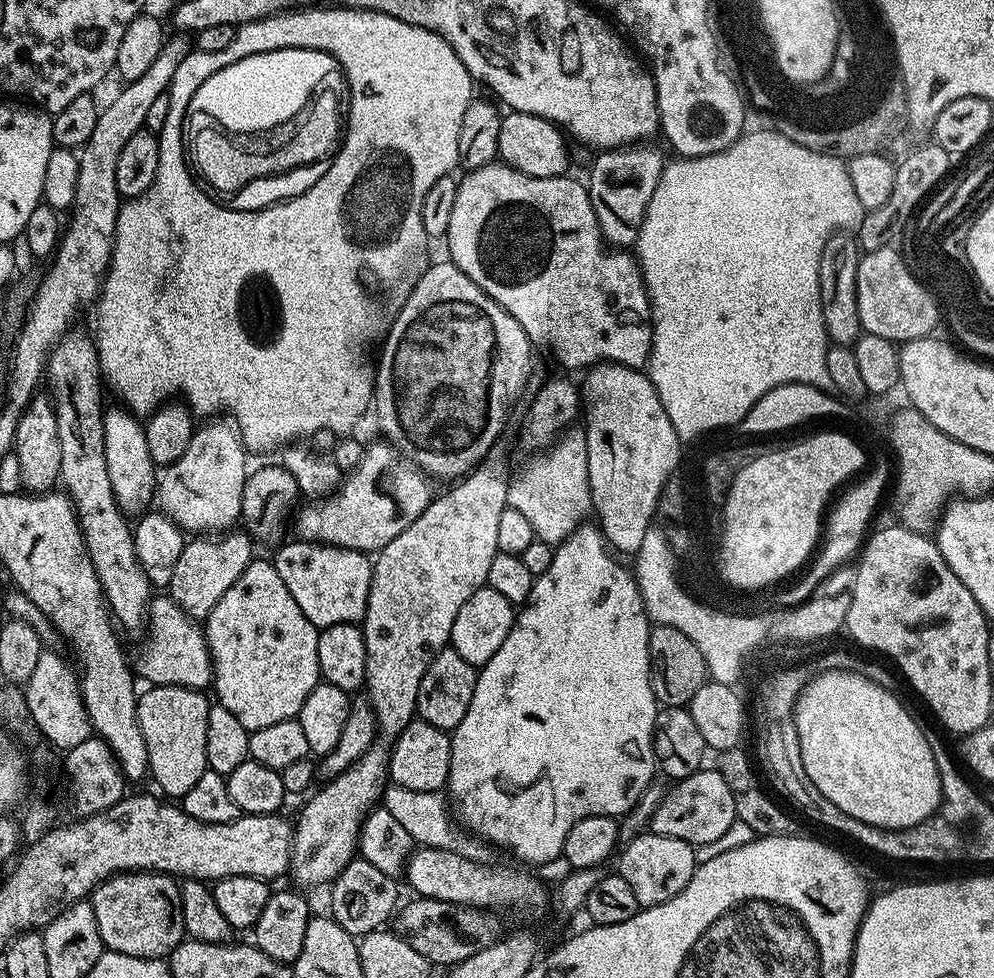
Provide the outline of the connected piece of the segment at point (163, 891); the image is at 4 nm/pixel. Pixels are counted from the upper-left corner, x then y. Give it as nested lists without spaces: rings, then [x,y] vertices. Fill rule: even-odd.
[[[155,870],[122,872],[105,880],[90,896],[105,949],[149,958],[171,954],[186,936],[180,887],[171,875]]]

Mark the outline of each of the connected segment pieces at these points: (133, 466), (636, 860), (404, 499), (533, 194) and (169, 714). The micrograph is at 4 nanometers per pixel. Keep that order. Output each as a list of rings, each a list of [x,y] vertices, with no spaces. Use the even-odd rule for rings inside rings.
[[[119,406],[120,408],[114,409],[109,407],[107,411],[104,413],[104,441],[106,442],[106,470],[110,474],[110,482],[112,483],[112,489],[114,490],[114,498],[119,503],[120,509],[122,509],[125,514],[132,518],[139,518],[143,516],[146,510],[151,509],[153,507],[152,504],[152,495],[155,497],[157,495],[157,487],[154,485],[154,476],[152,480],[152,471],[154,471],[154,465],[152,459],[150,458],[150,446],[146,443],[144,439],[144,430],[145,425],[143,423],[140,424],[138,421],[135,420],[133,413],[129,411],[127,407]]]
[[[644,830],[629,840],[632,841],[628,845],[627,843],[623,845],[624,853],[622,853],[623,848],[619,853],[621,856],[618,875],[626,878],[641,908],[649,908],[674,898],[674,894],[682,891],[686,882],[690,882],[690,878],[696,873],[697,849],[682,838],[663,836],[651,830]]]
[[[383,443],[368,444],[360,462],[345,475],[336,491],[299,512],[295,533],[299,539],[375,554],[430,506],[433,481],[426,472],[424,477],[414,461],[403,460],[403,451],[395,443]]]
[[[503,162],[483,164],[481,168],[471,169],[463,174],[465,176],[461,175],[458,180],[458,198],[454,198],[454,210],[450,213],[450,226],[446,237],[448,252],[452,255],[449,256],[451,263],[459,266],[487,296],[494,298],[494,302],[501,304],[522,326],[529,341],[537,345],[545,344],[556,355],[558,363],[565,364],[568,368],[580,368],[579,370],[601,362],[643,369],[648,363],[649,354],[652,353],[652,308],[648,305],[648,291],[644,289],[644,280],[640,277],[640,265],[636,263],[635,255],[628,250],[612,251],[606,247],[587,187],[581,181],[579,184],[578,181],[571,180],[571,175],[568,174],[554,178],[534,178]]]
[[[157,683],[156,688],[149,692],[141,691],[136,702],[136,721],[144,735],[148,747],[148,766],[151,779],[160,783],[160,788],[165,797],[183,798],[202,778],[204,772],[209,771],[208,758],[208,709],[210,700],[203,696],[200,688],[190,688],[182,684]]]

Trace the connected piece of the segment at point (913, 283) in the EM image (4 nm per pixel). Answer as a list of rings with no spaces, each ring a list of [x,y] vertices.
[[[883,246],[872,251],[865,251],[860,257],[860,265],[856,271],[856,289],[858,290],[858,318],[860,327],[867,335],[886,338],[893,342],[903,342],[931,336],[937,330],[936,323],[942,320],[942,312],[938,307],[937,297],[908,268],[905,257],[896,253],[892,246]]]

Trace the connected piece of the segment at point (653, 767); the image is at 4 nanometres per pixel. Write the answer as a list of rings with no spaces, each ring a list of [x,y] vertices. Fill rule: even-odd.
[[[588,522],[581,523],[561,544],[555,545],[550,570],[533,579],[530,598],[515,613],[510,634],[506,634],[506,642],[502,642],[502,646],[498,646],[498,654],[494,654],[494,658],[490,658],[490,662],[479,669],[474,698],[470,698],[470,710],[466,710],[462,722],[458,722],[458,726],[450,732],[452,749],[446,792],[459,823],[464,823],[474,835],[481,836],[476,837],[481,841],[489,840],[490,843],[513,852],[518,859],[529,860],[532,864],[548,864],[556,859],[559,861],[566,834],[570,834],[570,830],[582,822],[582,818],[620,818],[631,812],[639,804],[641,796],[649,791],[651,784],[648,783],[651,782],[652,775],[657,775],[658,772],[654,747],[658,701],[652,689],[652,655],[648,649],[650,621],[644,611],[640,585],[637,584],[635,575],[629,569],[627,572],[611,554],[613,555],[604,533],[599,527],[592,525],[591,528]]]

